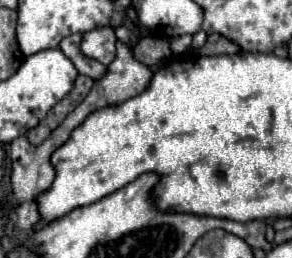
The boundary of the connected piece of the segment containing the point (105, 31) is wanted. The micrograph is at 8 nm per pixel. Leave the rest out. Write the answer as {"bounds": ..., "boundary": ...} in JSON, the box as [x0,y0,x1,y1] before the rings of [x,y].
{"bounds":[81,28,115,64],"boundary":[[[95,28],[93,32],[83,34],[81,52],[101,64],[111,64],[115,58],[115,30],[113,28]]]}

